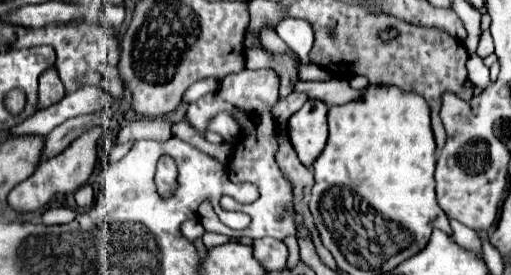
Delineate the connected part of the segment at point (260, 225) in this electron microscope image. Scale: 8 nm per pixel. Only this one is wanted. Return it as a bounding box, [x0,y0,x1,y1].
[186,69,296,239]

